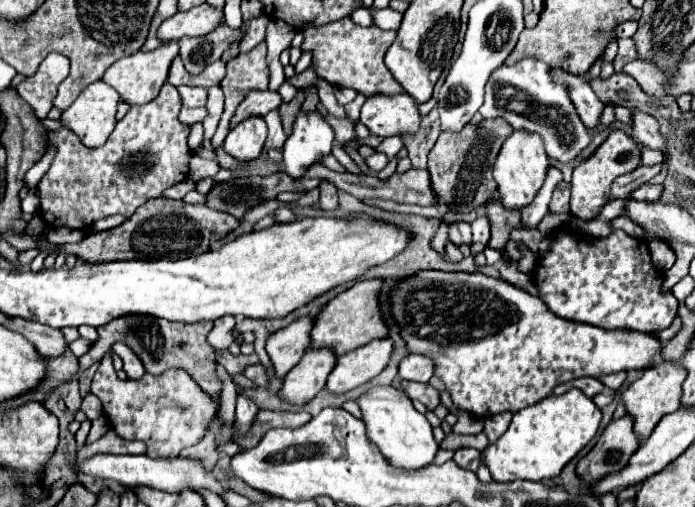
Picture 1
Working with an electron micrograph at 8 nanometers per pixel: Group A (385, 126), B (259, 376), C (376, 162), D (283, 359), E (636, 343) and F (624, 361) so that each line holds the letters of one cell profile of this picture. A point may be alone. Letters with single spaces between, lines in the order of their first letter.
A
B
C
D
E F

